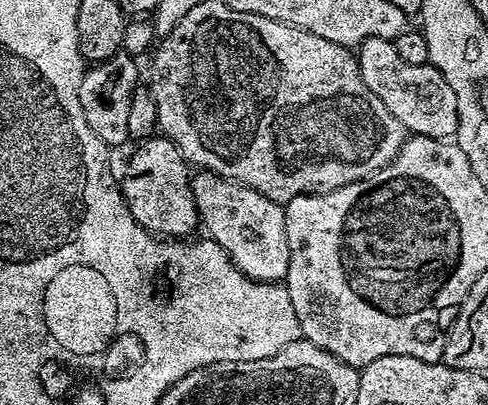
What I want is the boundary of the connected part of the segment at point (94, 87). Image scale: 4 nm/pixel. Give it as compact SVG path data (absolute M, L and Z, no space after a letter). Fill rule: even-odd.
M122 50L111 58L98 60L92 66L86 67L85 77L79 86L79 106L83 110L83 118L87 118L87 126L95 130L106 146L126 143L129 140L127 117L131 106L131 94L139 87L137 80L138 61Z

